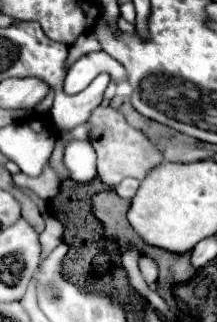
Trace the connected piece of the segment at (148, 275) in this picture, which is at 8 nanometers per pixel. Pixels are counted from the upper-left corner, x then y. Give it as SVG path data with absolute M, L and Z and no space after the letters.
M146 255L140 259L140 271L142 271L146 283L152 283L152 281L158 279L158 267L156 267L156 263L150 257L146 257Z

